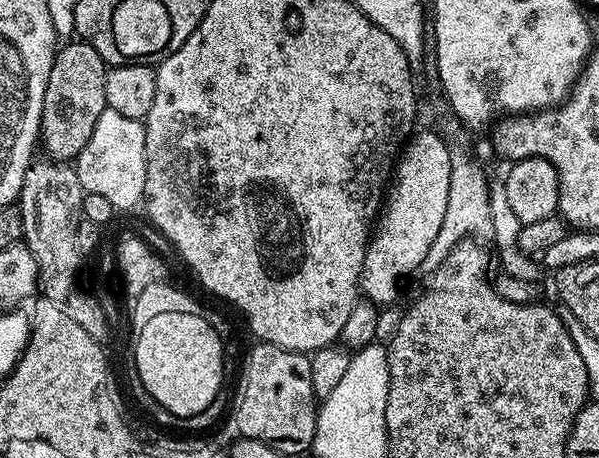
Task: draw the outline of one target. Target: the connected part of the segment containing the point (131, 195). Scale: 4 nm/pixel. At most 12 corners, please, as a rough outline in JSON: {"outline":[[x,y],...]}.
{"outline":[[105,108],[73,162],[84,193],[143,201],[145,124]]}

